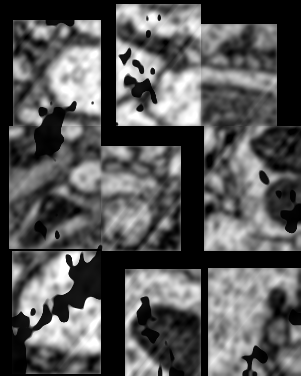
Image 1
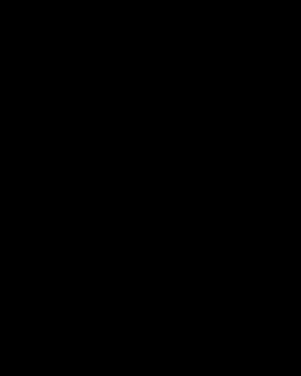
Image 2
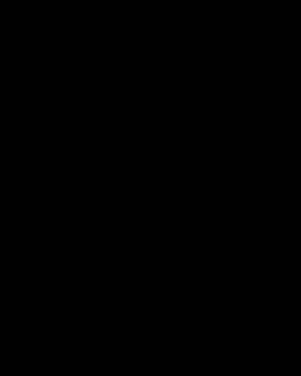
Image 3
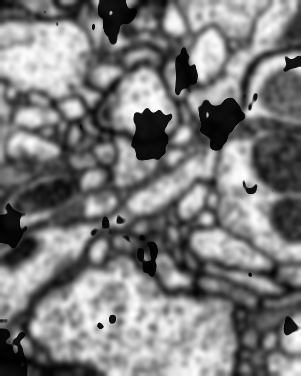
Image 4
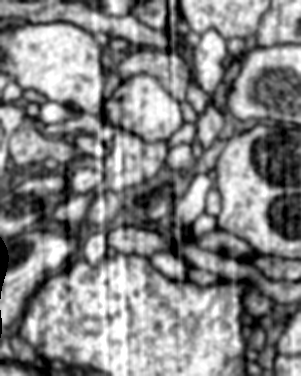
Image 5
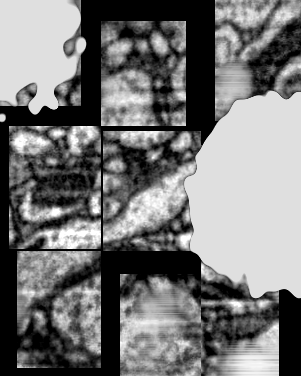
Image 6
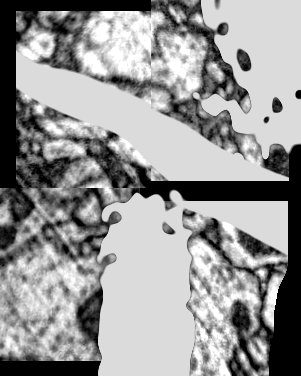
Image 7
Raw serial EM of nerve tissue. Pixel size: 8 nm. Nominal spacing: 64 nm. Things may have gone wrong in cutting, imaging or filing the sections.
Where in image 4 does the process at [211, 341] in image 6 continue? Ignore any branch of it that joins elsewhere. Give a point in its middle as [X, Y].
[249, 338]

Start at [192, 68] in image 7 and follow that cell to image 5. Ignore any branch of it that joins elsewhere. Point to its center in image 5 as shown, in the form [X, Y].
[140, 105]

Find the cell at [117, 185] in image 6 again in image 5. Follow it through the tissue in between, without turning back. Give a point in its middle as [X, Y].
[84, 181]

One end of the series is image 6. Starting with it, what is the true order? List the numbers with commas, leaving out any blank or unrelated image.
6, 4, 5, 1, 7

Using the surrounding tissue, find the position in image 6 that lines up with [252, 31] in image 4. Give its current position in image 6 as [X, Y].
[266, 26]

